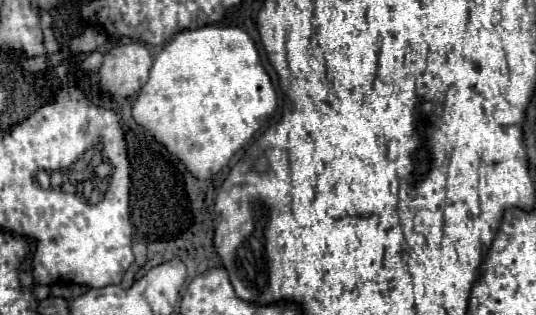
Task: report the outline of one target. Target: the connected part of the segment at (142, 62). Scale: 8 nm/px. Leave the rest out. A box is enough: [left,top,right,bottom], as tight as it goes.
[98,43,152,97]

